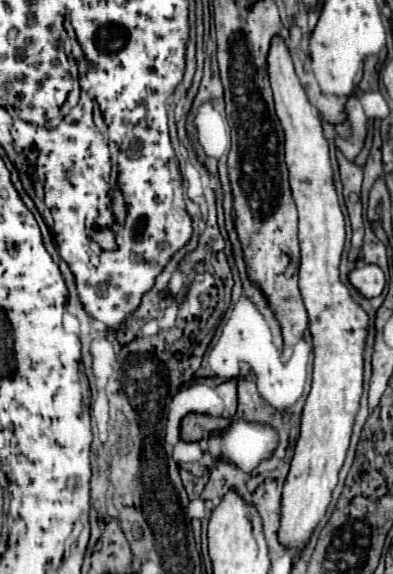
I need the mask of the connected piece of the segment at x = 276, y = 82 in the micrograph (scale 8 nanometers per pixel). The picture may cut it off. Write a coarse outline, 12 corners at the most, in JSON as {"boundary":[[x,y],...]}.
{"boundary":[[283,39],[267,61],[299,211],[313,387],[281,501],[297,557],[363,391],[369,315],[339,275],[329,143]]}

